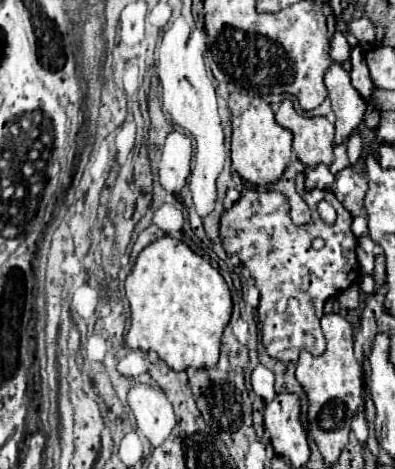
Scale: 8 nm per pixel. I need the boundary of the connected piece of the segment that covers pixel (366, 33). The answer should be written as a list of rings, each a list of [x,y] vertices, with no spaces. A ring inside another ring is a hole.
[[[362,16],[358,20],[346,20],[346,32],[348,34],[354,34],[358,40],[360,40],[360,46],[364,50],[368,50],[368,40],[374,40],[374,28],[372,28],[372,22]]]

